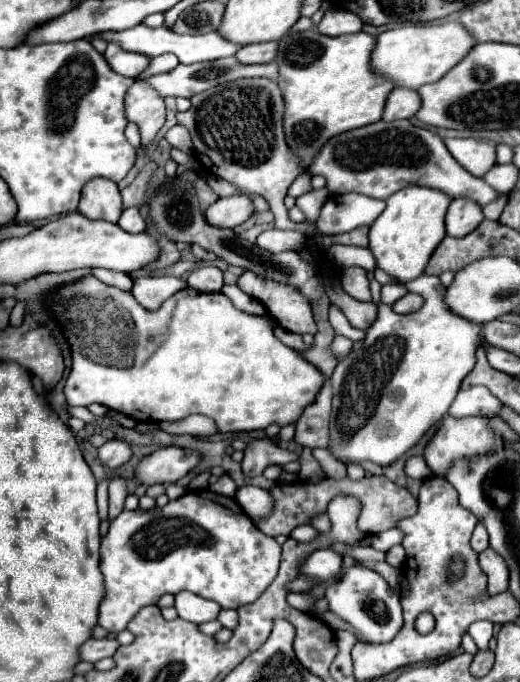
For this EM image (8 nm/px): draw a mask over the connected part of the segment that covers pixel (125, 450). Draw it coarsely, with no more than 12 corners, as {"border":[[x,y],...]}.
{"border":[[110,439],[98,449],[102,465],[118,469],[132,455],[130,445]]}

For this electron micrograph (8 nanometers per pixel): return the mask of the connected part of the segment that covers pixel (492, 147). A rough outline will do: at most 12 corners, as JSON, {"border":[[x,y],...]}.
{"border":[[444,139],[452,157],[474,177],[496,163],[488,139]]}

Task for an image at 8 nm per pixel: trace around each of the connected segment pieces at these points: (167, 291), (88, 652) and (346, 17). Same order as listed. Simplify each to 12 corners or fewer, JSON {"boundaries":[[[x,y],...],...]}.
{"boundaries":[[[142,277],[132,295],[148,311],[186,287],[178,277]],[[88,639],[80,645],[80,661],[96,663],[112,657],[116,639]],[[330,7],[318,31],[340,37],[362,31],[362,19]]]}

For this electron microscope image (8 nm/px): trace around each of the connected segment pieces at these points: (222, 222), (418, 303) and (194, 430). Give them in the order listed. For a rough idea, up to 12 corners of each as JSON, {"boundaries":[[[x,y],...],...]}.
{"boundaries":[[[246,195],[218,199],[204,211],[208,225],[234,229],[254,213]],[[408,293],[392,305],[396,313],[414,313],[424,305],[420,295]],[[190,415],[174,423],[158,423],[166,433],[210,437],[216,425],[210,417]]]}

